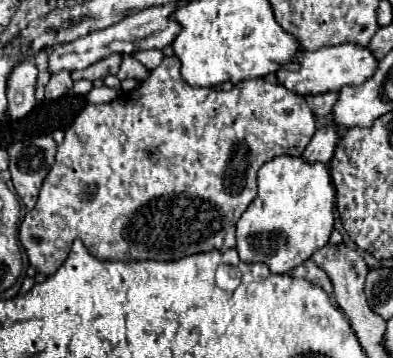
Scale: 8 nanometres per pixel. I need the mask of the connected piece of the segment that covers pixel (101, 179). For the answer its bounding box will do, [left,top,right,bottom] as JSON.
[20,57,316,277]

